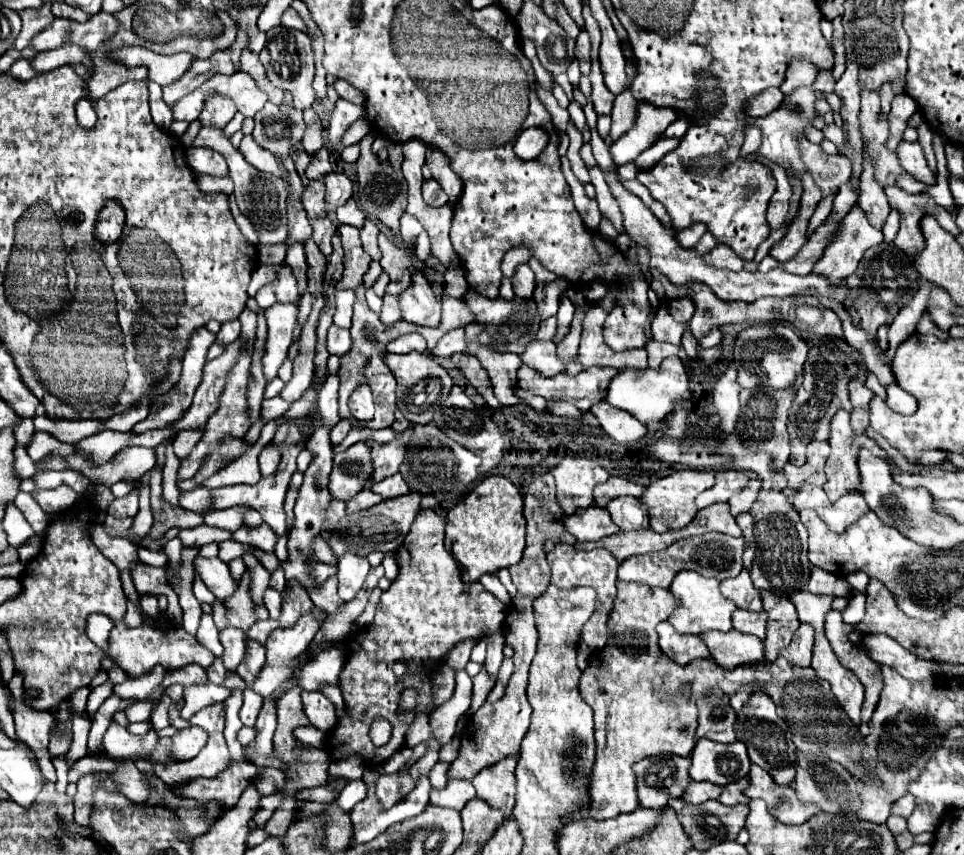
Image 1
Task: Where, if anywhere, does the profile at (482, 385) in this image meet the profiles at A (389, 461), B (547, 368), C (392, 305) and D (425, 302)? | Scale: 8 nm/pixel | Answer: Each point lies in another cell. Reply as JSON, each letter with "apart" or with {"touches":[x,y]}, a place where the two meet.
{"A":"apart","B":"apart","C":"apart","D":"apart"}

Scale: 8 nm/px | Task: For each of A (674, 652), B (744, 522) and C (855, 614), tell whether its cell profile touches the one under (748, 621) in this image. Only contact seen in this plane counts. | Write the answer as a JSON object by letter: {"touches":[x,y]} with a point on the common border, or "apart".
{"A":"apart","B":"apart","C":"apart"}

